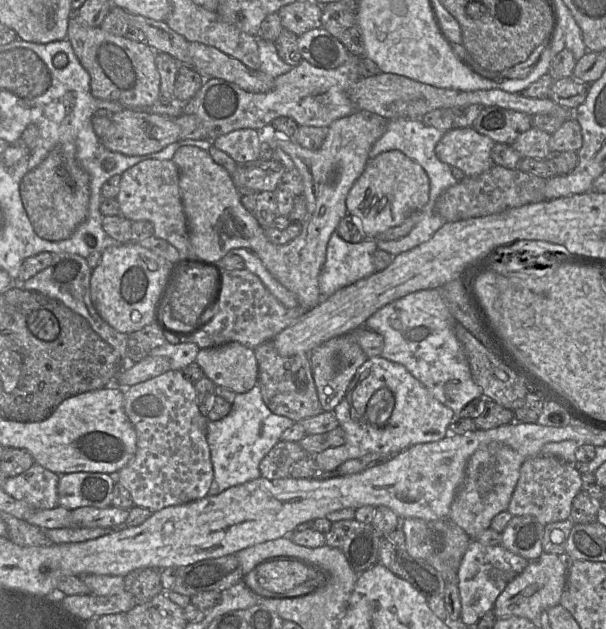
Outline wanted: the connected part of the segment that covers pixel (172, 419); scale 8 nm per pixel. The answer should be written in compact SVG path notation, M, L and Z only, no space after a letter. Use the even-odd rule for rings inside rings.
M168 370L157 377L140 382L124 389L124 411L133 425L137 435L137 449L132 460L121 468L115 475L115 482L123 485L131 494L135 506L149 509L152 513L165 507L183 505L195 500L202 499L208 495L211 483L214 477L213 466L211 462L210 448L207 442L207 422L206 416L200 413L197 406L196 390L192 382L187 380L181 370Z

